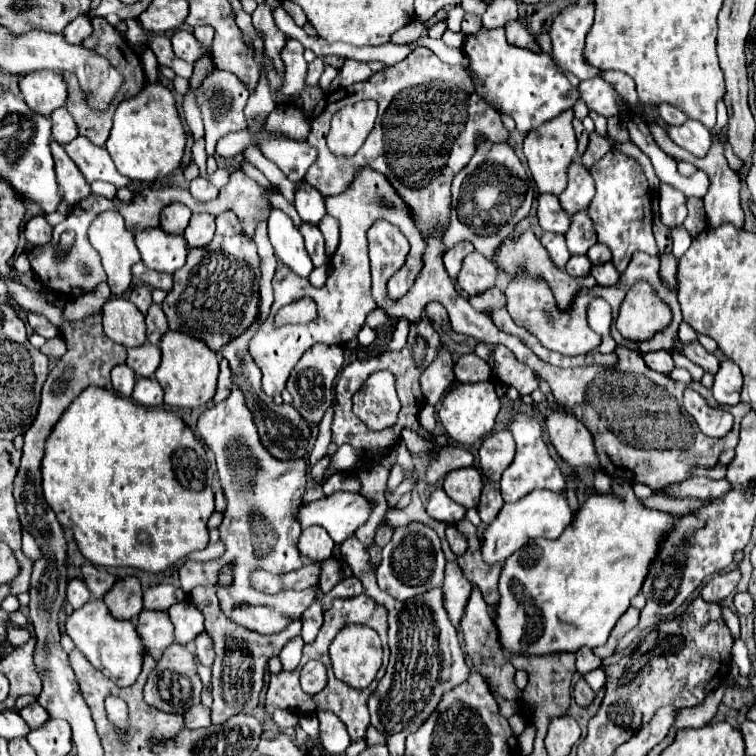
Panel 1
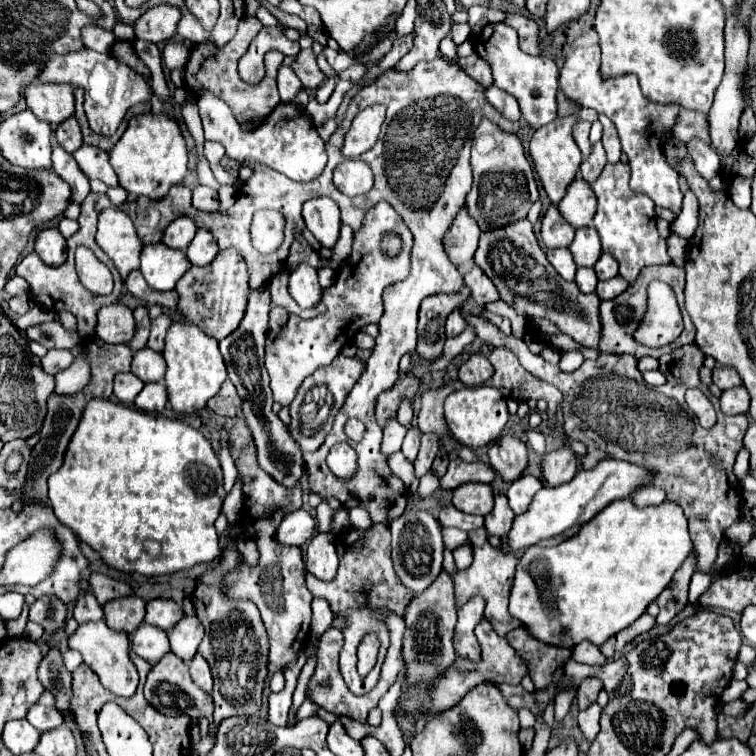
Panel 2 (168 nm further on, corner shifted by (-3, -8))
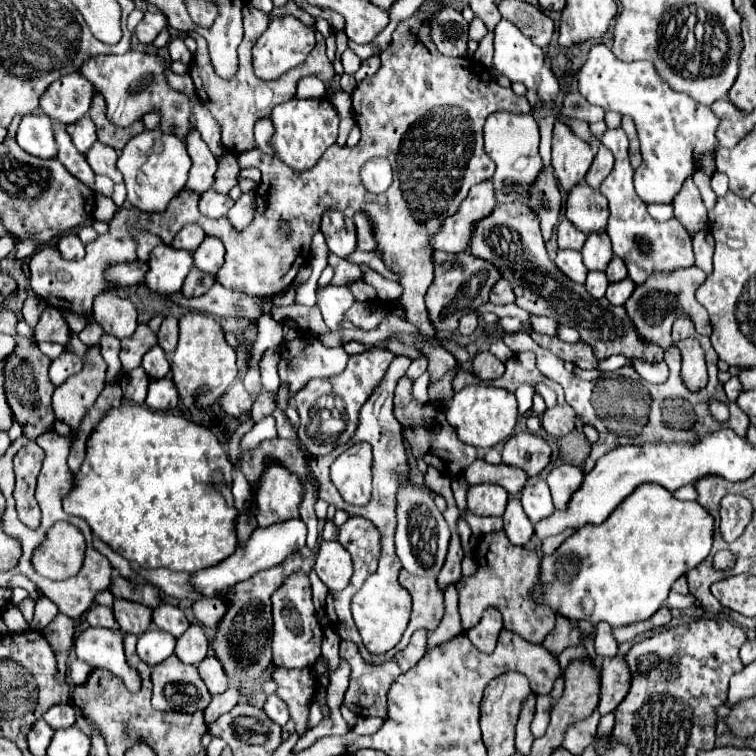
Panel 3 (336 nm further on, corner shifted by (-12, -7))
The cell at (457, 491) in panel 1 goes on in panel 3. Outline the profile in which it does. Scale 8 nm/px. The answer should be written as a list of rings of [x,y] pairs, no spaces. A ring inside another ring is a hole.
[[[470,485],[468,489],[468,511],[474,515],[504,515],[506,503],[508,493],[498,485]]]

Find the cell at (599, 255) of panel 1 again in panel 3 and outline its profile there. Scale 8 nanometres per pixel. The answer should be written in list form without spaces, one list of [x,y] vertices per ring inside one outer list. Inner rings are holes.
[[[614,257],[606,269],[606,275],[608,275],[608,281],[610,283],[616,283],[616,281],[622,281],[626,277],[626,267],[624,267],[624,261]]]

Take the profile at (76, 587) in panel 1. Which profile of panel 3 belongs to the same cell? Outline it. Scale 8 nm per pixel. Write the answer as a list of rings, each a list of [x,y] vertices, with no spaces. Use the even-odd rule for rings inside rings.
[[[92,605],[90,611],[86,613],[86,621],[92,627],[106,627],[106,629],[116,629],[116,621],[114,621],[114,613],[110,607],[104,605]]]

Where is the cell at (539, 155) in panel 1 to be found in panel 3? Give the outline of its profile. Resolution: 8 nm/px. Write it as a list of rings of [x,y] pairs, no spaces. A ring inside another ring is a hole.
[[[556,121],[552,141],[552,167],[562,189],[570,191],[574,185],[582,183],[592,161],[592,147],[580,137],[576,137],[568,125]]]

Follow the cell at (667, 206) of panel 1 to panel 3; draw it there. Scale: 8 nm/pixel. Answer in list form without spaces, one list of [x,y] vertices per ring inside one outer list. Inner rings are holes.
[[[594,45],[590,49],[588,61],[578,73],[578,89],[588,99],[588,103],[602,107],[604,111],[616,111],[620,115],[630,115],[636,123],[638,137],[640,137],[640,151],[642,151],[642,165],[636,169],[634,185],[636,193],[646,203],[672,203],[674,195],[680,191],[682,183],[694,175],[698,169],[698,161],[694,159],[694,149],[718,149],[720,143],[716,139],[716,129],[720,119],[714,115],[710,107],[696,103],[690,95],[674,91],[654,69],[650,61],[620,61],[606,45]]]

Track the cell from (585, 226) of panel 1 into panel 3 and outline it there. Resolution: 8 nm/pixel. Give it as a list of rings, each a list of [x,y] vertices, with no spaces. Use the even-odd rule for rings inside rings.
[[[604,231],[588,235],[580,253],[584,257],[584,265],[586,265],[588,271],[606,271],[610,259],[614,257],[610,239]]]

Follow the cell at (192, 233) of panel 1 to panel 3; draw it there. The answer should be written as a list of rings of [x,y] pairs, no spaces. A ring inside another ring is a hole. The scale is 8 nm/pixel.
[[[206,237],[200,247],[194,251],[194,267],[202,273],[208,275],[216,275],[218,269],[224,263],[224,245],[220,243],[220,239],[212,239]]]

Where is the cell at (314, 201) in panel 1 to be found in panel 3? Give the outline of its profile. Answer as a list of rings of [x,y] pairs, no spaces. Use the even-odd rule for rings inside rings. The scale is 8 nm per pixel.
[[[340,211],[324,213],[322,233],[334,255],[348,259],[356,251],[356,227],[352,219],[348,219],[344,213]]]

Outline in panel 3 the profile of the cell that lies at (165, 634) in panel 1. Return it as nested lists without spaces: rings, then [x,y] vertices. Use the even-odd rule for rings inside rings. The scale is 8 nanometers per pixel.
[[[150,627],[138,639],[138,657],[146,665],[154,667],[174,653],[174,643],[176,643],[176,639],[172,635],[158,631],[158,627]]]

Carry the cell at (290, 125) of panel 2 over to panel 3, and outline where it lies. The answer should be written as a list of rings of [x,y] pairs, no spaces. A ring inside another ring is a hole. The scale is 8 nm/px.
[[[322,97],[322,99],[292,99],[288,103],[282,103],[276,107],[272,121],[276,133],[270,139],[270,147],[292,169],[306,171],[318,163],[318,159],[330,145],[336,143],[340,117],[332,107],[332,103],[326,97]]]

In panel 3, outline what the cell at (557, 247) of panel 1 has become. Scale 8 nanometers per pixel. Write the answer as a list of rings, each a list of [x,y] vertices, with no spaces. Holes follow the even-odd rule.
[[[558,251],[554,263],[556,263],[556,267],[558,267],[566,277],[570,277],[572,281],[576,281],[576,283],[584,283],[584,281],[586,281],[588,269],[586,269],[584,263],[582,263],[580,251]]]

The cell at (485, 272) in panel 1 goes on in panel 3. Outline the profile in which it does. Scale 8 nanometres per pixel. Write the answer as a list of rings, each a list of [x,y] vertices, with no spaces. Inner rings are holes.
[[[500,279],[490,293],[490,303],[494,303],[494,305],[508,305],[508,303],[514,303],[514,299],[516,297],[514,297],[514,291],[512,291],[512,285],[508,283],[508,279]]]

